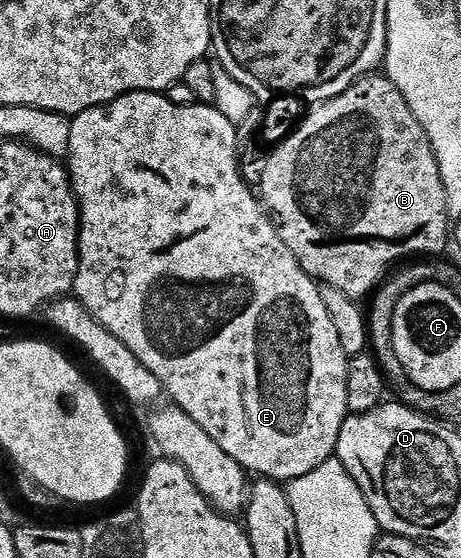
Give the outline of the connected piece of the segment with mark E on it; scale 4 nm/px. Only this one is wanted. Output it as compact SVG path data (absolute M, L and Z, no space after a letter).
M126 93L108 105L76 113L71 118L69 151L65 158L67 176L71 178L81 214L79 270L73 293L110 333L117 335L117 339L121 339L121 343L125 343L125 347L129 347L129 351L133 351L133 355L153 371L153 375L157 375L166 396L171 396L175 400L172 402L183 409L185 415L189 415L193 423L197 423L197 427L201 427L201 431L205 431L209 439L229 455L229 459L236 461L248 474L290 483L301 475L309 475L309 471L336 456L337 439L349 416L345 395L349 358L341 347L341 339L337 339L329 311L325 311L316 278L310 277L293 251L285 247L276 222L265 212L252 186L250 189L243 182L243 173L239 170L239 140L237 126L229 123L229 119L225 119L214 105L196 103L177 107L177 103L169 103L162 93Z

